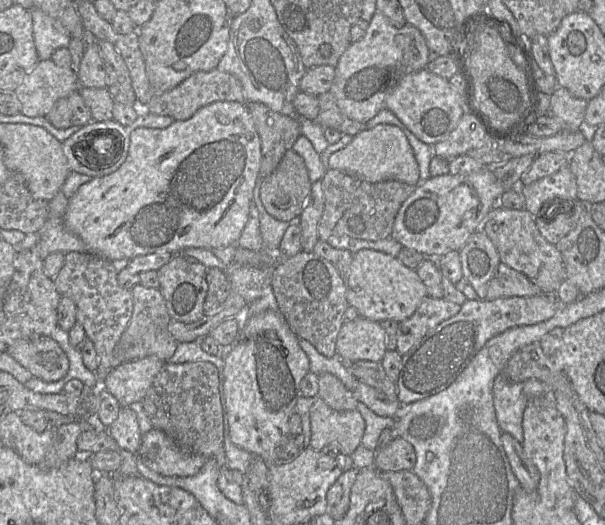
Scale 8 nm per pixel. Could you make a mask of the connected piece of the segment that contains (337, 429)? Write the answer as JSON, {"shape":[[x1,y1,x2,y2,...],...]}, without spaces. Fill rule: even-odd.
{"shape":[[317,398,310,408,311,440,309,448,315,451,325,451,328,456,339,453,351,455,361,445,365,431,365,421,357,410,336,411,321,398]]}

